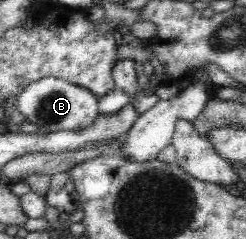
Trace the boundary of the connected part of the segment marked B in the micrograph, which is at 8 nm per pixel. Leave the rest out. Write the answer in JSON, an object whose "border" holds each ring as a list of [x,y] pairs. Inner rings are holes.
{"border":[[[47,76],[28,84],[16,96],[16,109],[26,119],[26,122],[36,126],[41,132],[55,133],[63,130],[76,130],[86,128],[92,124],[99,114],[97,96],[83,86],[76,86],[71,82]]]}

